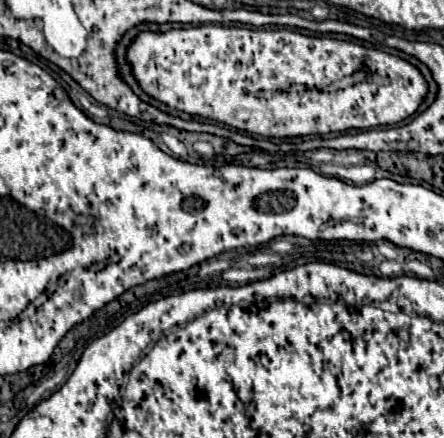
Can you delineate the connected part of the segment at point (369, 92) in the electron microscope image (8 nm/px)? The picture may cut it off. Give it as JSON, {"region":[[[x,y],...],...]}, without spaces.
{"region":[[[190,26],[168,32],[140,32],[126,60],[140,88],[174,110],[210,118],[236,130],[266,138],[316,136],[344,130],[366,130],[398,124],[412,116],[428,96],[428,82],[422,72],[400,56],[364,48],[356,42],[326,36],[304,36],[292,30],[250,30],[238,26]]]}

